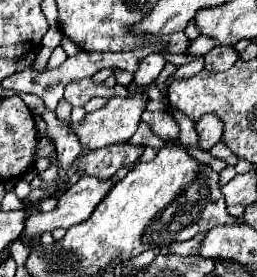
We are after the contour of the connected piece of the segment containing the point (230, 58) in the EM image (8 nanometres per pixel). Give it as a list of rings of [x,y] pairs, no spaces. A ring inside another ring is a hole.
[[[214,47],[204,55],[204,69],[208,73],[218,73],[230,69],[238,61],[238,51],[234,47]]]

